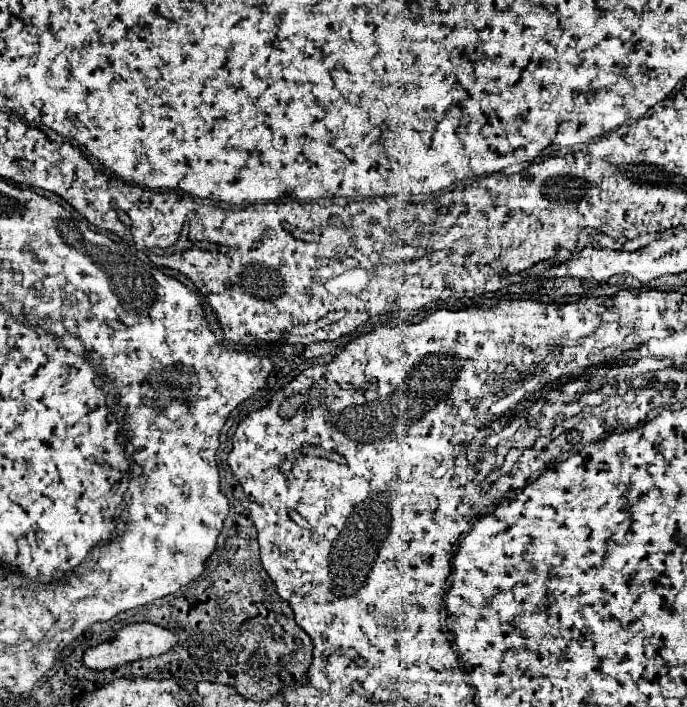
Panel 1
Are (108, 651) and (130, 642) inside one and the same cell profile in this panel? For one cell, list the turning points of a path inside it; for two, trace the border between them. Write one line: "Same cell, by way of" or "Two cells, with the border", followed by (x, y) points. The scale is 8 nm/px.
Same cell, by way of (120, 650)

